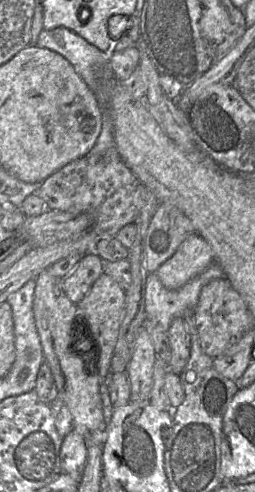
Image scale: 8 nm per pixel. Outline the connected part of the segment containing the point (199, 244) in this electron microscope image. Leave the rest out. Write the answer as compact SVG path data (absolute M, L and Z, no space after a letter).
M198 233L189 235L155 272L168 289L177 289L215 261L211 246Z

